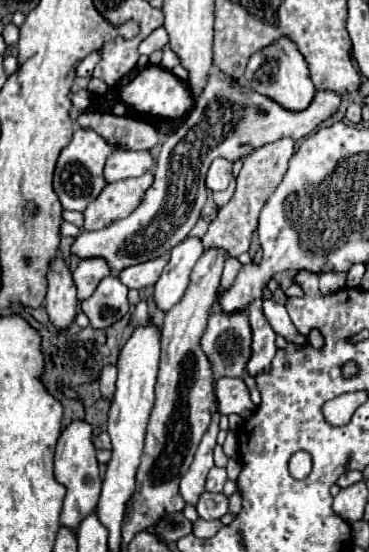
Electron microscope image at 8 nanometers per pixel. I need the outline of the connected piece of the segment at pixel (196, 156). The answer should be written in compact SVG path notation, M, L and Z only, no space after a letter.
M213 68L209 84L195 102L193 110L187 114L181 128L169 134L159 146L155 182L139 208L131 216L115 220L101 230L81 230L71 244L71 254L75 254L79 260L103 258L115 274L129 266L169 254L173 246L185 240L201 216L201 208L207 198L205 174L215 158L221 156L233 162L247 156L251 150L285 136L301 140L309 136L323 120L333 116L339 106L339 94L319 90L305 110L287 110L259 92L237 92L237 88L229 88L229 84L225 84L225 74Z

